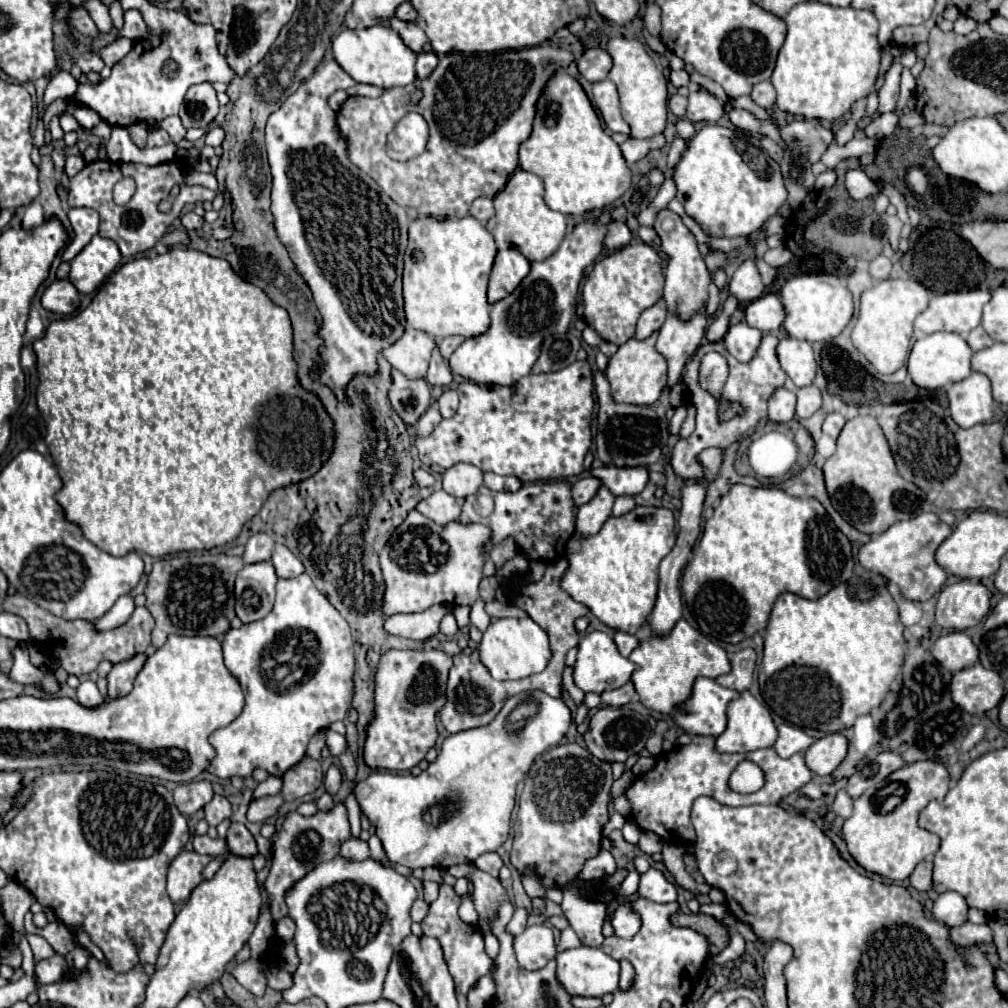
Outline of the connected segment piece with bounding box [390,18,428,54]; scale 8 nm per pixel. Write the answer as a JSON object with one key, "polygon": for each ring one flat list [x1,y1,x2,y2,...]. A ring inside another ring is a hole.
{"polygon":[[392,18,390,20,390,26,402,36,404,44,410,50,414,50,416,54,420,54,424,50,426,42,428,42,428,36,424,34,424,30,418,24,414,24,414,22,400,22,398,18]]}

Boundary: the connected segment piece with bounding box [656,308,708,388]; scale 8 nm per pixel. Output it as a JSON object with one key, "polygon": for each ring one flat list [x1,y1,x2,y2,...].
{"polygon":[[704,308,698,310,688,320,682,320,678,314,670,314,662,324,658,332,656,348,668,360,668,382,666,382,668,388,680,382,684,364,700,346,706,326,708,326,708,318]]}

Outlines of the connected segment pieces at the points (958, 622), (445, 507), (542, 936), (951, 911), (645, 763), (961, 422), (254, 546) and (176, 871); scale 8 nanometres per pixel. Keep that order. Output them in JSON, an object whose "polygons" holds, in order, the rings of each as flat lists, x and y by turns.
{"polygons":[[[960,580,944,586,936,602,936,622,946,630,966,630,990,612,990,592,984,584]],[[438,490,432,496,428,496,424,502,420,502,420,506,416,506,416,510,420,514,424,514,426,518,434,520,436,524,444,526,444,524,460,518,462,504,464,504,464,498,456,498,444,490]],[[546,924,528,926,520,936,514,938,514,950,518,964,526,970,540,970,556,958,554,932]],[[944,892,934,900,932,906,932,916,938,922,944,922,946,926,960,926,962,922,966,922,966,914,968,914,968,904,966,900,956,894,956,892]],[[648,756,648,758,638,758,638,762,636,762,636,764,634,764,634,768,632,768,632,774,634,774,634,776,640,776,640,774,648,772,654,764,656,764,656,758,654,758,654,756]],[[972,372,962,382,948,388,950,414,960,428,972,428,976,424,986,424,994,414,994,400,990,392,990,382,984,374]],[[260,532,260,534,254,534,248,544,246,544,246,552,244,552,244,562,246,564,254,564,254,562,262,562,262,560,270,560,272,556,272,550,274,550,274,540]],[[182,850,168,868,168,896,174,904,184,904,190,892,204,880,202,870,210,862,210,856]]]}

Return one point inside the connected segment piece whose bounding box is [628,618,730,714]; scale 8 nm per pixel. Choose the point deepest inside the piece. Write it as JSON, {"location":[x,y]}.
{"location":[667,665]}

